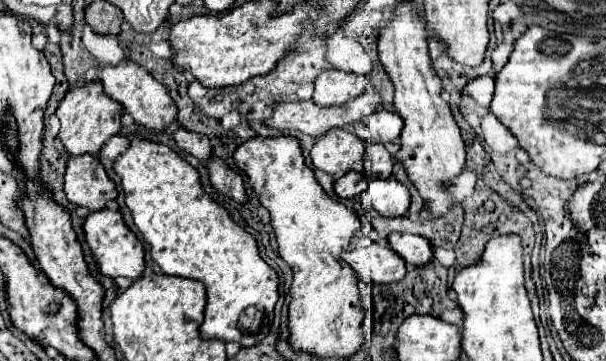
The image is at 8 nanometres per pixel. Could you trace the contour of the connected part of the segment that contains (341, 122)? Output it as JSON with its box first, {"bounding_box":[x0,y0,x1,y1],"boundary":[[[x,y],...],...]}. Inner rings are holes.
{"bounding_box":[264,87,378,137],"boundary":[[[368,87],[360,97],[344,103],[344,105],[338,105],[338,107],[320,107],[316,105],[314,101],[282,101],[274,107],[274,113],[272,117],[268,117],[264,121],[264,125],[272,127],[272,129],[294,129],[294,131],[302,131],[310,137],[322,137],[326,131],[334,129],[334,127],[346,127],[346,125],[352,125],[352,123],[358,123],[360,119],[368,117],[370,113],[376,111],[378,107],[378,93]]]}

